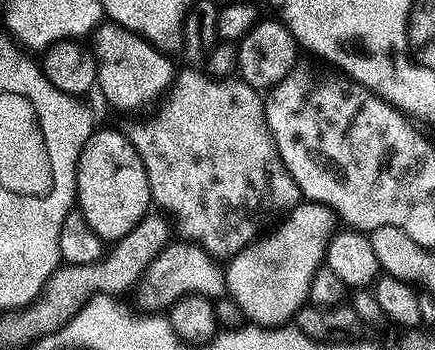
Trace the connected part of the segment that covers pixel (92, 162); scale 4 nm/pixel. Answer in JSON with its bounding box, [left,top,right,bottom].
[76,130,151,241]

